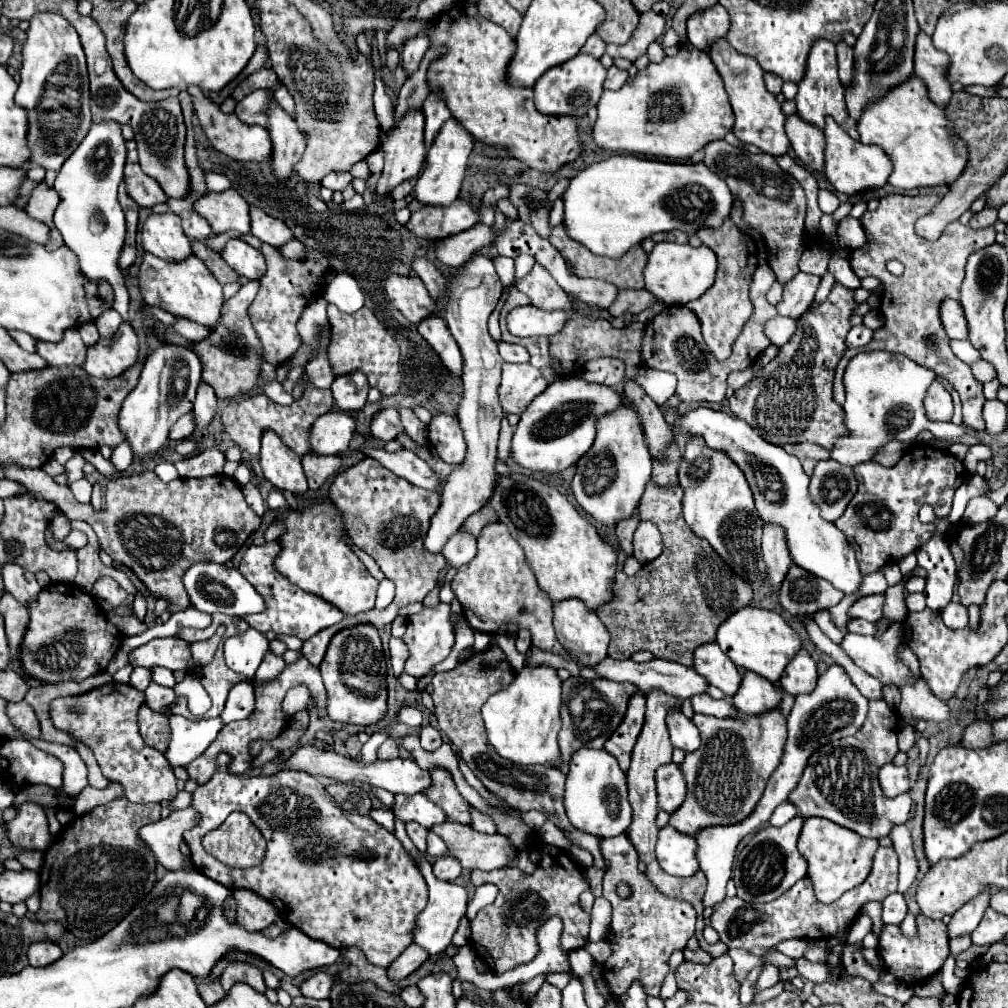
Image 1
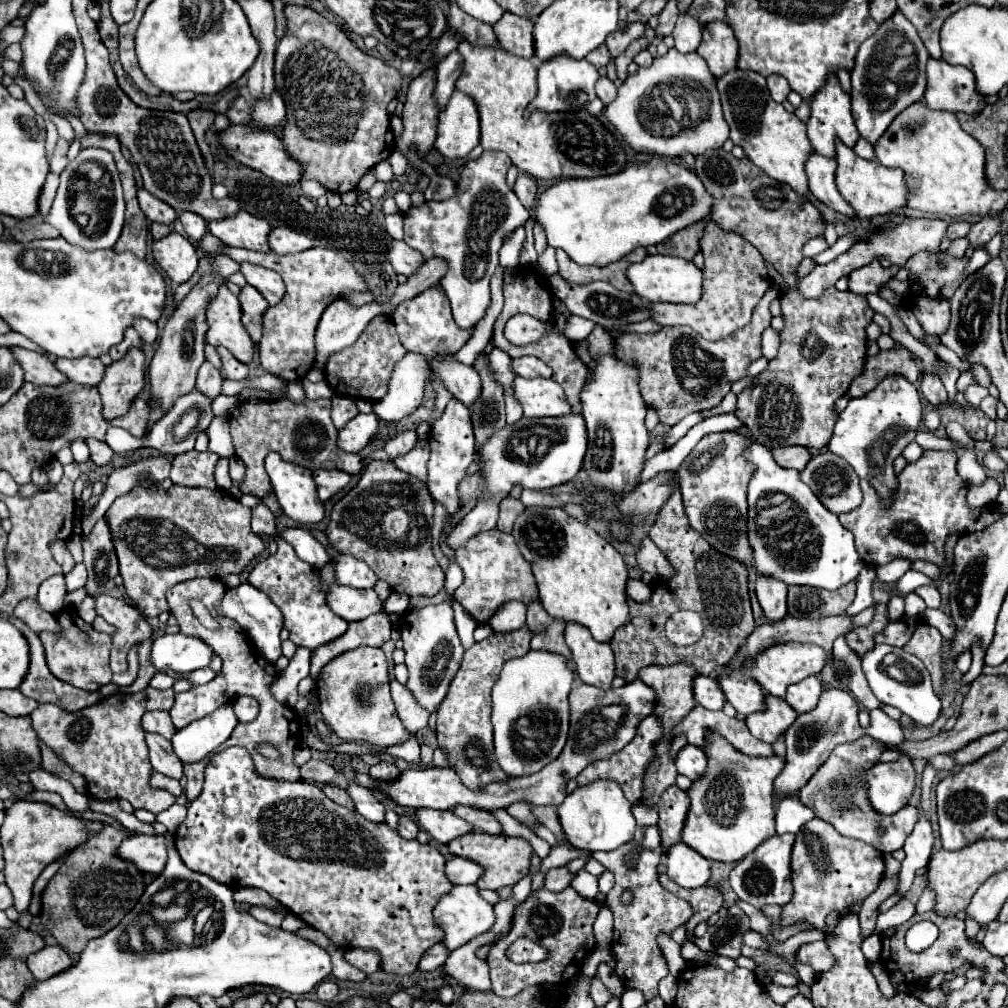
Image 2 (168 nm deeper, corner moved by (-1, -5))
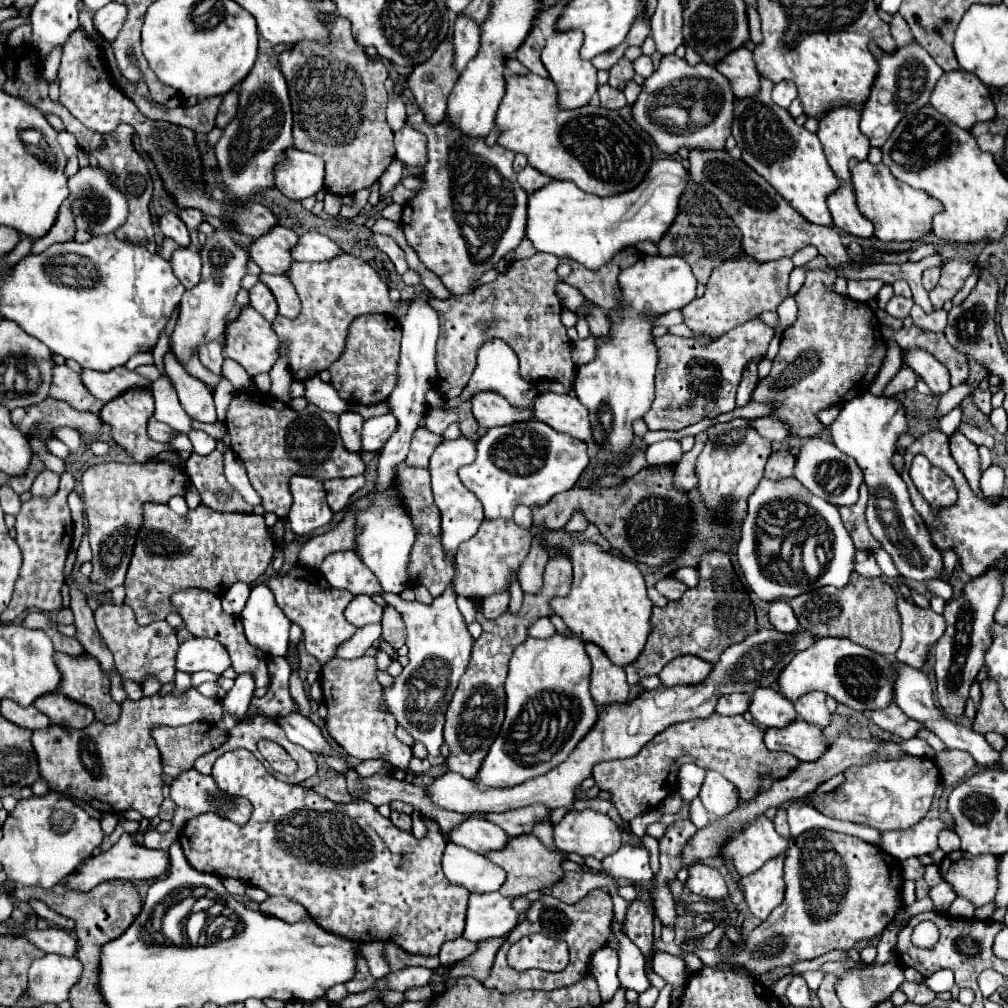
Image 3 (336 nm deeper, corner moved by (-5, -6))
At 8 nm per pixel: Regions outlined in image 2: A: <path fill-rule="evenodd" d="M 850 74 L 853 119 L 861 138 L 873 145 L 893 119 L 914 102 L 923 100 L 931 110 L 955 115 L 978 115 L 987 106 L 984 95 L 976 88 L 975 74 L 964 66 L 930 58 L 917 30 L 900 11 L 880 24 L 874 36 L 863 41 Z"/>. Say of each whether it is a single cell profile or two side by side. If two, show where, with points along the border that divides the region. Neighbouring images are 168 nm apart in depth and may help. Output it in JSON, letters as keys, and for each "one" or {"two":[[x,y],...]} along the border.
{"A":{"two":[[930,59],[926,62],[925,66],[926,88],[923,99]]}}

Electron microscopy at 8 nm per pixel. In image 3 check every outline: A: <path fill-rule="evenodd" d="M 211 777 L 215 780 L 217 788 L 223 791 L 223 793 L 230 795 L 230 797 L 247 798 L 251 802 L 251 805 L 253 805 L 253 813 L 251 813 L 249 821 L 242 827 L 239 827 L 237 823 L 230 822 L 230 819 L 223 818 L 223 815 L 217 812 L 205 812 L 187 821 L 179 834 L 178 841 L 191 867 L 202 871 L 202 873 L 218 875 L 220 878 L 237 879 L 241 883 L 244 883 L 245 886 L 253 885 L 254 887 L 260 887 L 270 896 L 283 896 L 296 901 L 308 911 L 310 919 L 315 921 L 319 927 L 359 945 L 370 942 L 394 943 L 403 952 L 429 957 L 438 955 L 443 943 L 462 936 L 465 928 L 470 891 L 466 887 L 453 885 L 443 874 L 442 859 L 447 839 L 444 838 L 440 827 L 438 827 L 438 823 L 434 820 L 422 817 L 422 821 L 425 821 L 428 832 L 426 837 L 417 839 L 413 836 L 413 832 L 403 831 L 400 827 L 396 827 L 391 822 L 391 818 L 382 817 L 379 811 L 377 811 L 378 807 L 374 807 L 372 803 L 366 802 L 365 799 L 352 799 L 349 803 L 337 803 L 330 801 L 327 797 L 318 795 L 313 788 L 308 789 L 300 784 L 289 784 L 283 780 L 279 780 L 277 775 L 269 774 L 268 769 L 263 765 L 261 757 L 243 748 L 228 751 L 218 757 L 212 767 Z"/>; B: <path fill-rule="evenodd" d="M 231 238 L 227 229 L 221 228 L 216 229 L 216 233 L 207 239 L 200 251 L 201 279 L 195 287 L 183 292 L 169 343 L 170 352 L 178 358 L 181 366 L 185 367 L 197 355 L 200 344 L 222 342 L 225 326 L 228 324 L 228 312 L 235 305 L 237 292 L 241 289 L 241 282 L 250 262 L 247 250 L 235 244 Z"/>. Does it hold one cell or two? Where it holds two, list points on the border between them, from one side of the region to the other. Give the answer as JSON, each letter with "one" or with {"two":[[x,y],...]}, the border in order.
{"A":"one","B":"one"}

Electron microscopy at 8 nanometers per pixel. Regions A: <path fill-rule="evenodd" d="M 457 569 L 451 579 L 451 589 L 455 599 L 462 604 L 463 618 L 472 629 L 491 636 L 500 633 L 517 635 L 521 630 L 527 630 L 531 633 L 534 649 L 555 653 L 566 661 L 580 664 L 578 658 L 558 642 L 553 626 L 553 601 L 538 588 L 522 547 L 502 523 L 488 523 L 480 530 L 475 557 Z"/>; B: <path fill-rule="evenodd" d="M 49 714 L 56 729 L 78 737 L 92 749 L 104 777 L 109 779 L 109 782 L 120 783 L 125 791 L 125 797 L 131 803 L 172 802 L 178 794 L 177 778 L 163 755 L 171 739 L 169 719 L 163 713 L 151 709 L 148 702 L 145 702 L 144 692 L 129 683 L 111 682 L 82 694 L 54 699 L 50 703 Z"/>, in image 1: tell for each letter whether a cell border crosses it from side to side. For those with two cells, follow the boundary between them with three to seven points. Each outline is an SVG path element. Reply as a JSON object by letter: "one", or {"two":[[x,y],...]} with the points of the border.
{"A":"one","B":{"two":[[145,702],[137,711],[139,735],[148,745],[162,752]]}}

